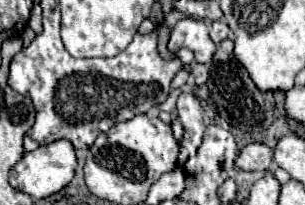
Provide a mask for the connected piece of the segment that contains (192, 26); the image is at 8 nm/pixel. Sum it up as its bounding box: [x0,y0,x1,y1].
[167,17,217,63]

